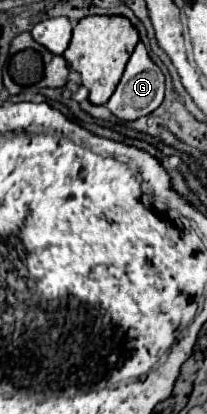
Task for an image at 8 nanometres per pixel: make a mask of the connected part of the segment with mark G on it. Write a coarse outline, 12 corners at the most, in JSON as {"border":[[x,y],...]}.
{"border":[[140,42],[106,102],[132,122],[164,98],[164,74]]}

